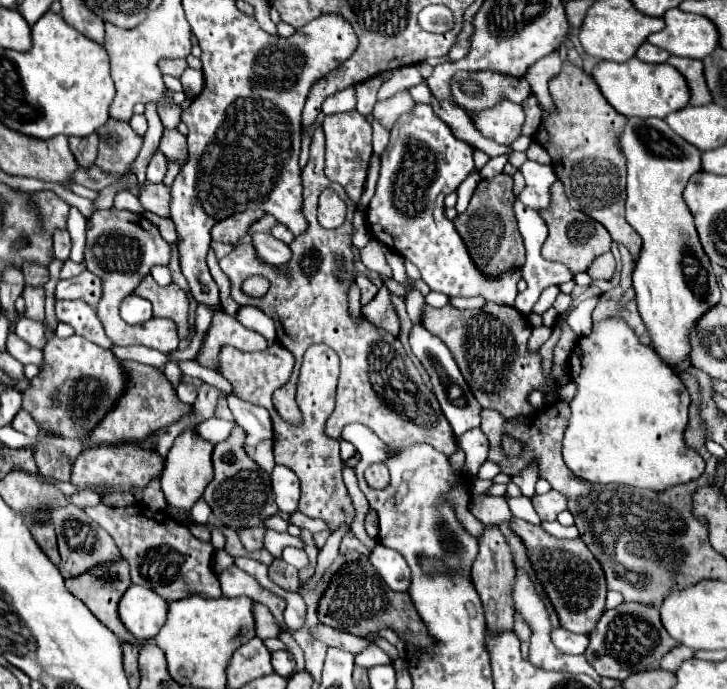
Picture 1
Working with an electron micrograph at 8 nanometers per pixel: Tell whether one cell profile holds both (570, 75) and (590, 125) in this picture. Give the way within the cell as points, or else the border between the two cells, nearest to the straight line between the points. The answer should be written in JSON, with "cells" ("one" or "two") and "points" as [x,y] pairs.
{"cells":"one","points":[[580,100]]}

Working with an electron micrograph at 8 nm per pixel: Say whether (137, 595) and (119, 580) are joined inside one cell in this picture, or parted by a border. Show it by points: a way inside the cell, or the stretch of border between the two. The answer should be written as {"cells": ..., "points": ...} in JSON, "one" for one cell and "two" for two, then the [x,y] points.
{"cells":"two","points":[[132,585],[125,592],[125,595],[122,595],[121,601],[118,603],[118,617],[121,617],[122,625],[125,625],[126,629],[133,635]]}

